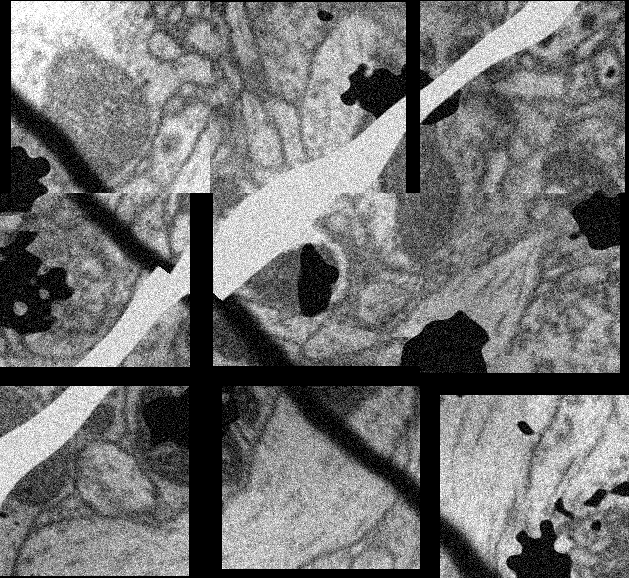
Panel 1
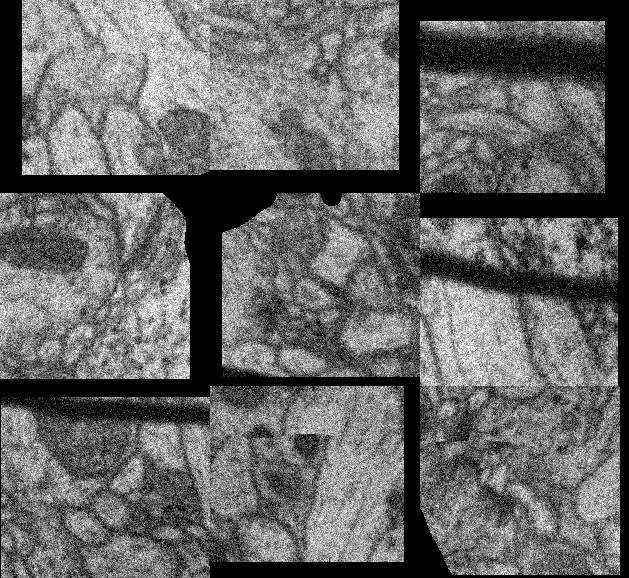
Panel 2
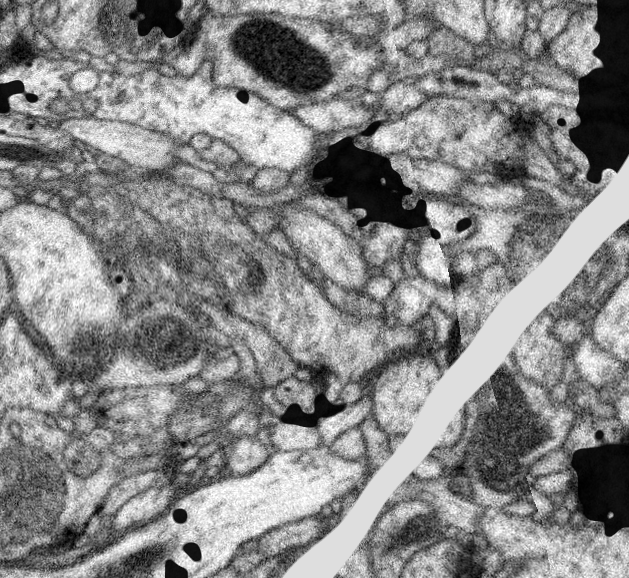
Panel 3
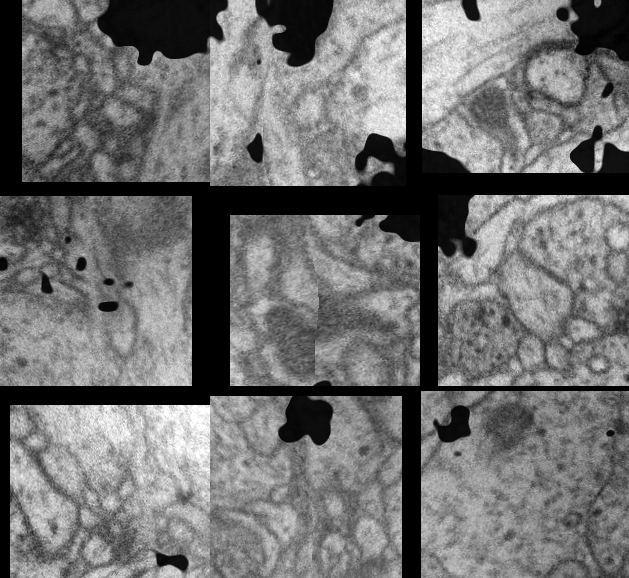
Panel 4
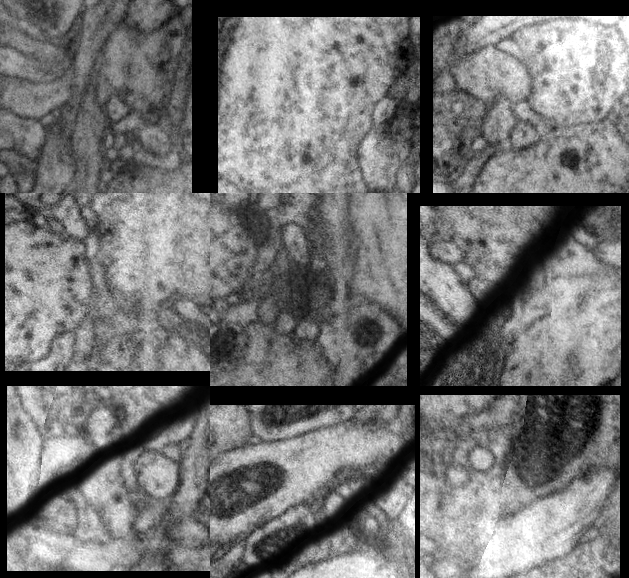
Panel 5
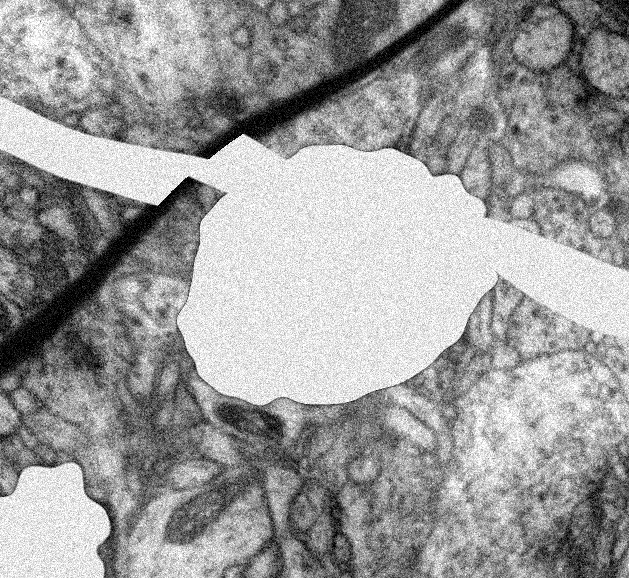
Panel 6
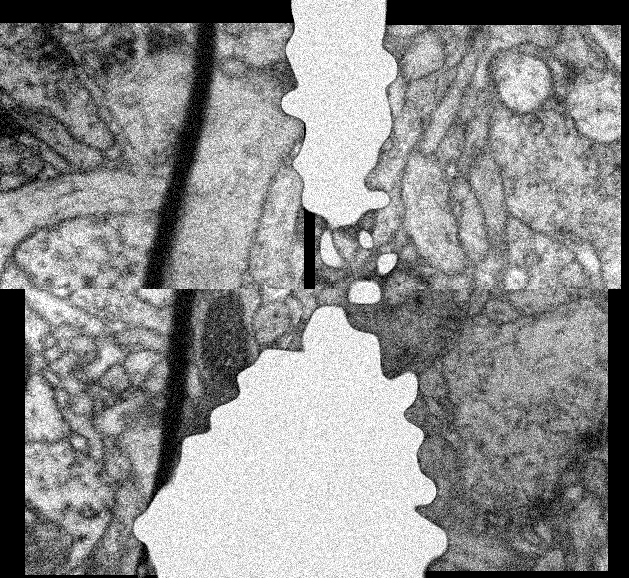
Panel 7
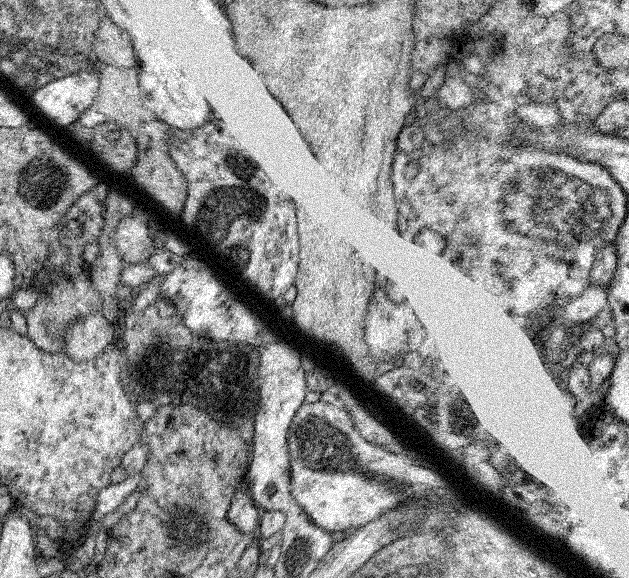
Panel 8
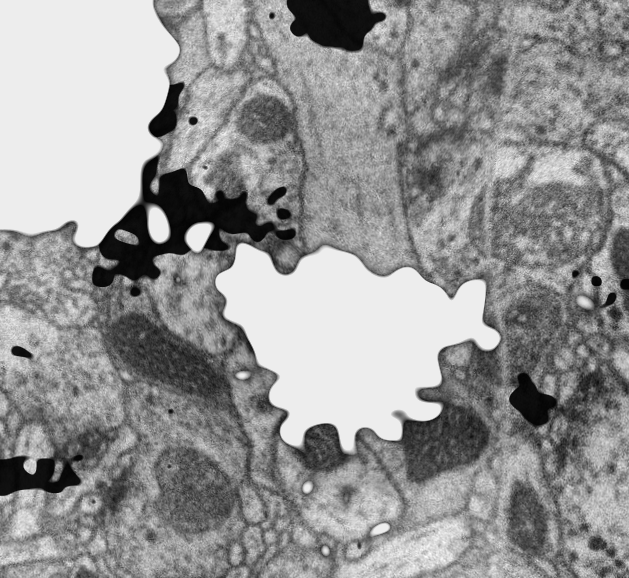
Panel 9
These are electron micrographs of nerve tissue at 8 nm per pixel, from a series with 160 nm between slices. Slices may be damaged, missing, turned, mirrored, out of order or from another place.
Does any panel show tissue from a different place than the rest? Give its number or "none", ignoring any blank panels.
3

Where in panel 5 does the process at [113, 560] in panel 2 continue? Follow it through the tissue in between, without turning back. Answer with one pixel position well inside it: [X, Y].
[487, 73]

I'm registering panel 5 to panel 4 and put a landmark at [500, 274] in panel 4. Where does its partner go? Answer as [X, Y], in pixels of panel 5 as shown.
[470, 80]

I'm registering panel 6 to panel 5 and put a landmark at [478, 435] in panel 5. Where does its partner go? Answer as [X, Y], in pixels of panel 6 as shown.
[293, 4]

